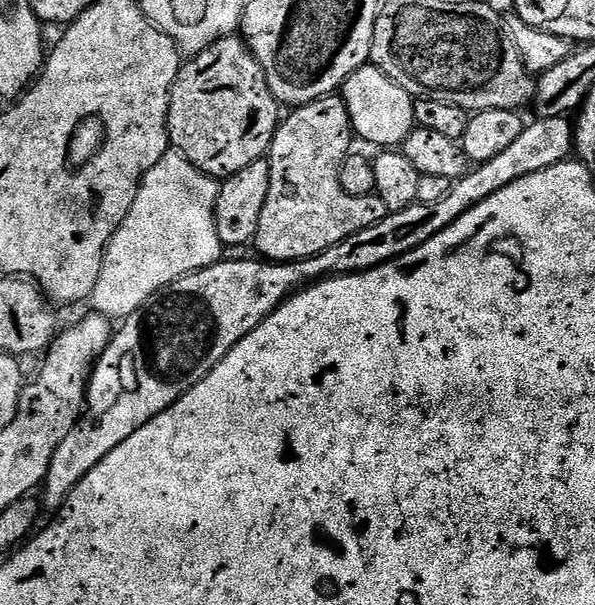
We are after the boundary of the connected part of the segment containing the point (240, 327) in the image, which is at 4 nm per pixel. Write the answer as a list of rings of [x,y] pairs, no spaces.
[[[566,116],[547,117],[546,119],[537,117],[532,121],[526,122],[523,133],[519,133],[518,139],[508,149],[503,149],[503,153],[499,153],[496,157],[491,157],[491,161],[474,166],[472,169],[466,170],[465,174],[460,179],[454,182],[453,188],[447,193],[447,197],[443,197],[443,201],[431,201],[430,203],[422,203],[420,201],[413,203],[407,209],[395,211],[386,215],[383,221],[379,221],[375,225],[371,225],[367,229],[363,229],[359,233],[351,233],[351,237],[347,237],[343,241],[339,241],[335,245],[331,245],[331,249],[327,249],[318,255],[312,255],[310,259],[299,259],[292,263],[274,263],[272,261],[258,261],[253,259],[229,259],[212,263],[210,267],[205,267],[201,271],[196,271],[190,275],[185,275],[181,279],[176,279],[171,285],[167,285],[153,299],[150,299],[145,304],[140,314],[130,315],[114,330],[113,339],[107,345],[107,349],[97,360],[92,368],[89,377],[89,386],[85,397],[85,409],[77,424],[71,429],[71,433],[67,437],[63,437],[63,445],[59,445],[59,449],[55,449],[55,453],[51,457],[51,465],[45,474],[43,484],[43,507],[46,512],[56,513],[60,511],[65,499],[75,489],[75,485],[79,485],[79,481],[83,477],[87,477],[87,473],[91,473],[91,469],[95,469],[95,465],[99,465],[99,461],[103,461],[103,457],[107,457],[107,453],[111,453],[111,449],[115,449],[119,445],[123,445],[123,441],[127,441],[127,437],[131,437],[131,433],[135,433],[143,425],[147,425],[147,421],[151,421],[159,413],[163,413],[172,403],[178,399],[184,391],[188,391],[190,387],[195,386],[203,377],[207,377],[207,373],[211,373],[211,369],[215,369],[215,365],[219,365],[219,361],[223,361],[223,357],[227,357],[227,353],[231,353],[231,349],[235,349],[235,345],[239,345],[239,341],[243,341],[243,337],[247,337],[247,333],[254,331],[265,318],[280,307],[290,295],[312,285],[320,283],[322,279],[336,277],[339,275],[358,275],[361,271],[370,271],[372,267],[378,267],[384,263],[390,263],[392,259],[398,259],[401,255],[411,253],[415,249],[419,249],[419,245],[423,245],[427,241],[431,241],[431,237],[435,237],[439,233],[443,233],[443,229],[447,229],[455,221],[459,221],[459,217],[463,217],[463,213],[467,213],[471,209],[475,209],[475,205],[479,205],[483,201],[487,201],[487,197],[491,197],[495,193],[499,193],[499,189],[507,189],[507,185],[511,185],[515,181],[519,181],[523,177],[531,177],[531,173],[543,173],[543,169],[551,169],[551,165],[559,165],[566,162],[574,154],[575,148],[573,145],[574,124],[570,122]]]

